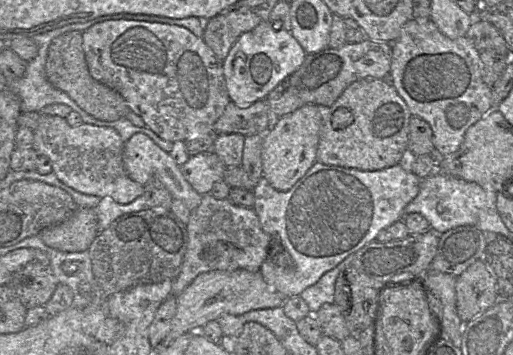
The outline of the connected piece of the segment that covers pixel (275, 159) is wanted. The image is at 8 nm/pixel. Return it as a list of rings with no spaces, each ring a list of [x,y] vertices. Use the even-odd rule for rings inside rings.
[[[304,104],[294,112],[277,119],[263,135],[262,177],[278,191],[287,191],[301,179],[317,161],[317,149],[322,128],[323,108]]]

